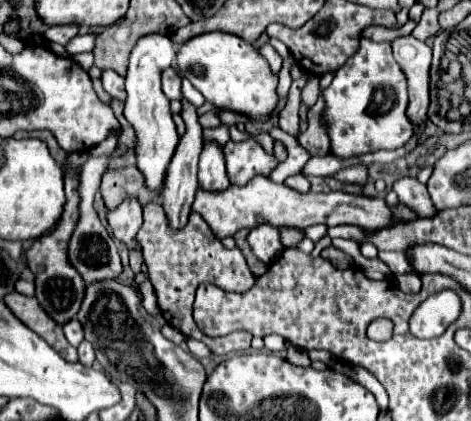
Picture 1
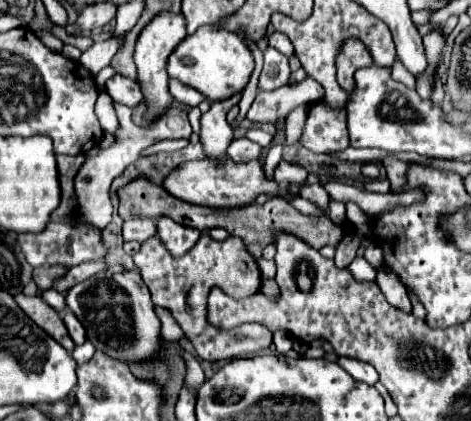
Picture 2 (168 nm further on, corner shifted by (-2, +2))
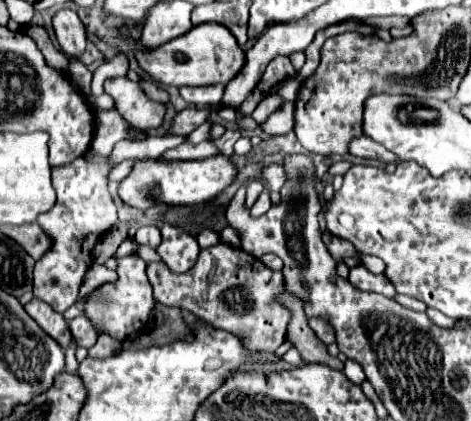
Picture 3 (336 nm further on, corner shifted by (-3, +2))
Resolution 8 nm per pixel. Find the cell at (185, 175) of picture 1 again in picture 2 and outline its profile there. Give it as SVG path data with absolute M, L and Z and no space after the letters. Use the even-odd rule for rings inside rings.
M161 218L157 222L157 236L167 246L167 252L171 252L171 256L175 258L187 254L187 250L191 250L191 246L195 246L195 242L199 240L199 234L199 230L177 224L169 218Z

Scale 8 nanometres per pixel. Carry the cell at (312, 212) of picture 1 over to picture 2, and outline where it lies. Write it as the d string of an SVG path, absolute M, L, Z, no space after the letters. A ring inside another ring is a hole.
M229 156L183 162L165 176L163 188L171 196L175 196L183 202L191 202L191 204L199 204L199 206L211 206L211 208L245 206L245 204L251 204L257 194L275 194L275 196L291 198L291 194L287 194L281 184L277 184L273 180L269 182L265 178L259 162L231 162Z

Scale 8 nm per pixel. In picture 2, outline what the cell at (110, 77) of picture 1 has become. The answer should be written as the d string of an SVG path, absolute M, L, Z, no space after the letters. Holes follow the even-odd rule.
M115 74L111 80L107 80L105 90L109 92L109 96L115 102L125 104L129 108L135 108L135 106L139 106L143 102L143 92L137 86L137 82L133 82L131 78L125 78L121 74Z

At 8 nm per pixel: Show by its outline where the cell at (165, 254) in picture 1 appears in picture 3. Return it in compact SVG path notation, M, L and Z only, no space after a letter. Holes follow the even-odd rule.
M230 244L206 248L200 252L198 262L184 274L168 270L164 262L148 262L146 272L158 304L192 312L212 328L226 330L240 338L246 350L272 354L284 342L290 312L276 302L276 294L284 290L284 278L242 248Z

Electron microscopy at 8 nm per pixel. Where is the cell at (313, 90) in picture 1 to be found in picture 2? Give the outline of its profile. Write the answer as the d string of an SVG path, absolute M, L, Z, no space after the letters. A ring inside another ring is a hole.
M297 106L289 116L287 116L287 140L285 144L289 146L295 146L301 138L301 132L303 132L303 124L305 124L305 118L307 118L307 106Z

